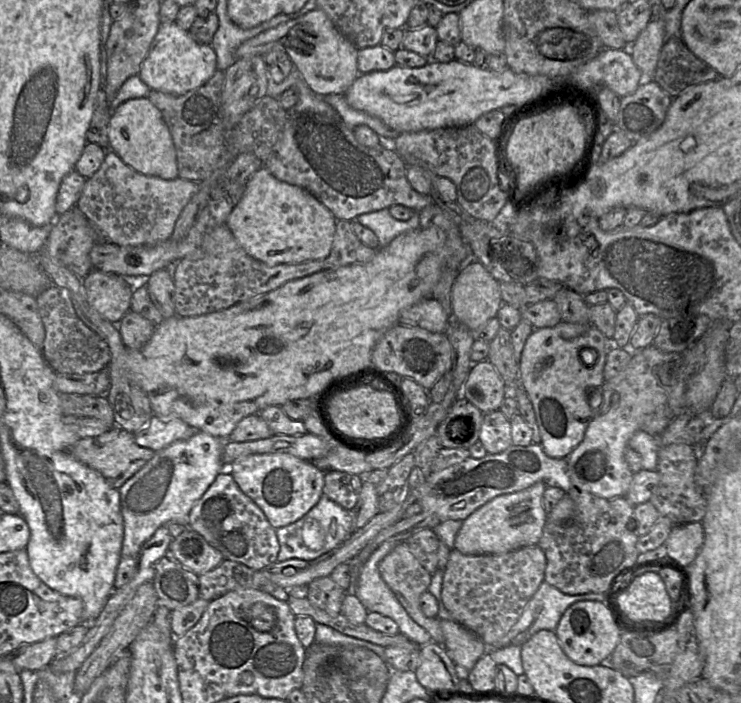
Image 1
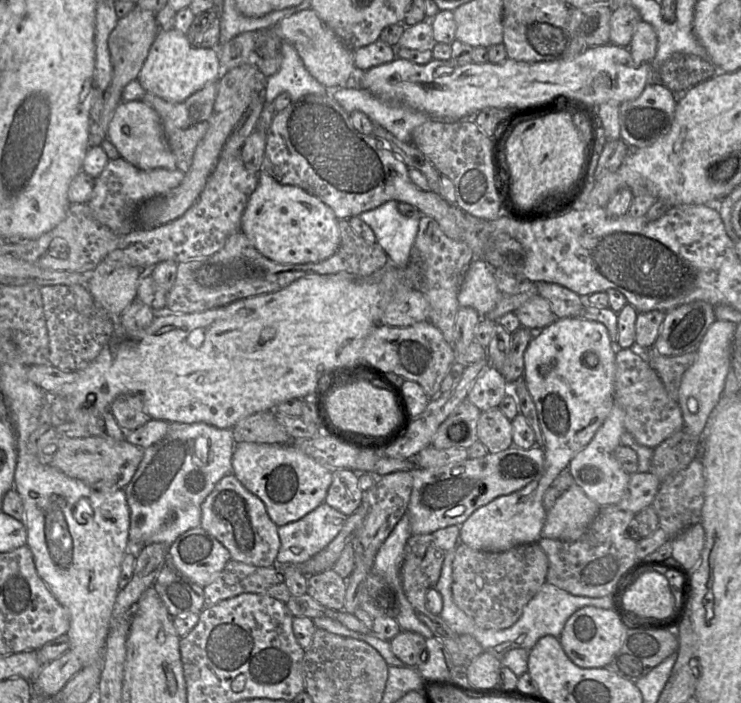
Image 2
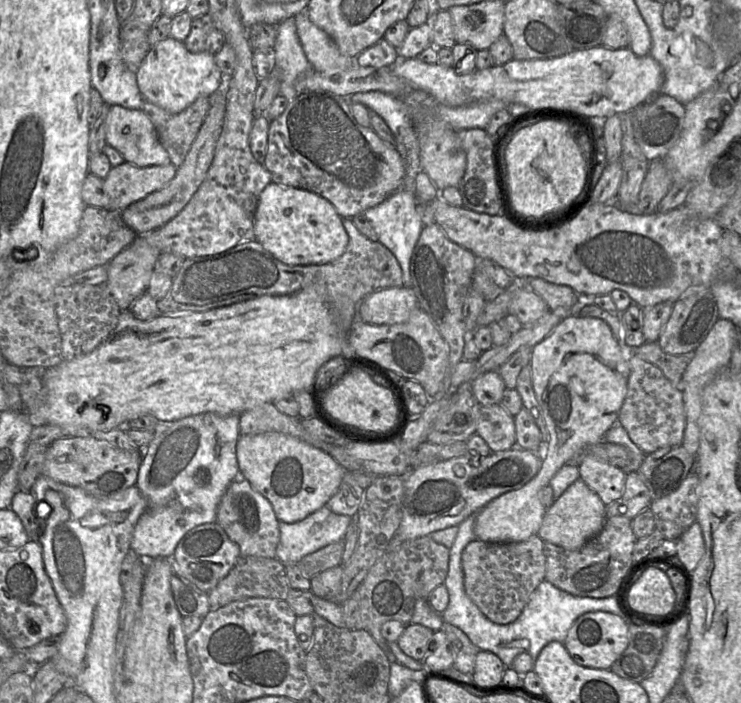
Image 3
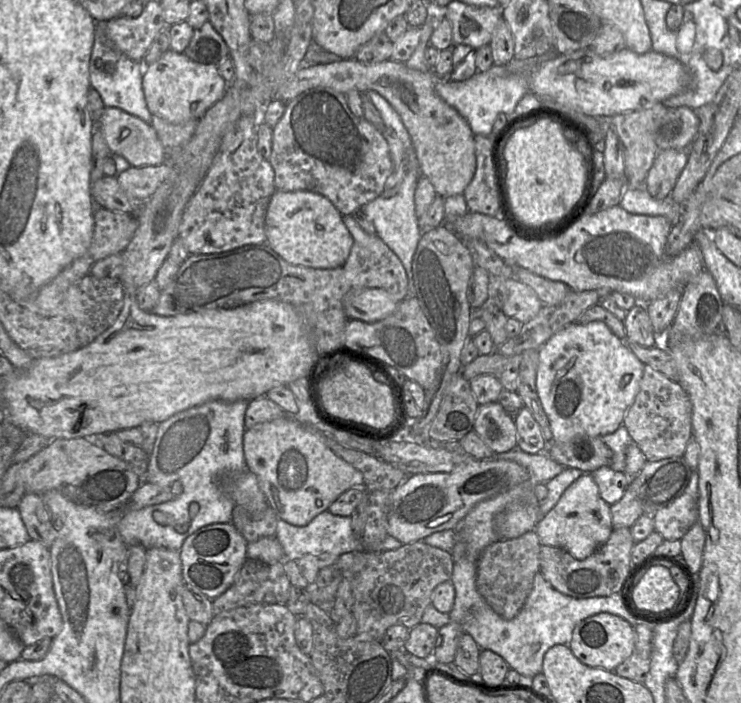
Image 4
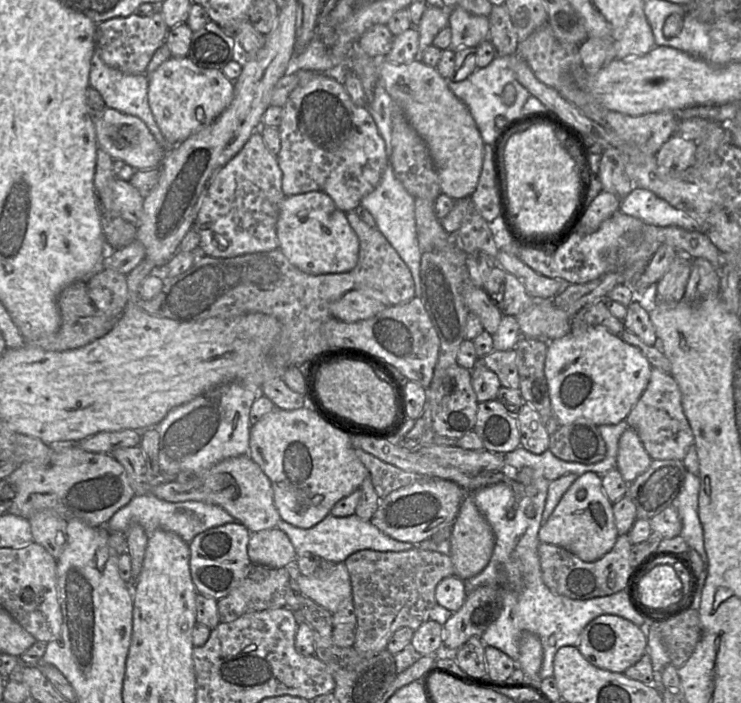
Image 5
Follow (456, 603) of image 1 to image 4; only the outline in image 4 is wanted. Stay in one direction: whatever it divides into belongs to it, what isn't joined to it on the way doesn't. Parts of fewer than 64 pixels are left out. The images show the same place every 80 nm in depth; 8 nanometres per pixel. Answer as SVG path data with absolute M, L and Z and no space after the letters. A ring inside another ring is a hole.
M535 530L529 531L525 534L523 534L522 536L518 537L518 538L514 538L514 539L510 539L510 540L500 540L497 542L494 542L492 544L490 544L489 546L487 546L481 553L481 555L479 556L478 560L477 560L477 573L476 573L476 588L478 593L485 599L485 601L487 602L487 604L492 608L492 610L498 614L499 616L501 616L503 619L505 620L511 620L513 618L515 618L518 613L521 611L521 609L523 608L532 588L533 588L533 583L534 583L534 578L536 576L536 574L540 571L540 549L541 549L541 542L540 539L538 537L538 535L536 534Z

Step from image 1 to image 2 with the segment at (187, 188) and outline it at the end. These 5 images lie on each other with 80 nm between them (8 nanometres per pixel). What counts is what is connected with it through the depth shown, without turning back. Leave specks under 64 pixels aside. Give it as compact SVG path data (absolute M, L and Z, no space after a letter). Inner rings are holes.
M122 157L110 159L101 174L95 178L94 188L86 203L94 218L119 236L125 236L138 229L135 215L138 207L145 201L163 195L177 187L184 179L180 169L138 168Z

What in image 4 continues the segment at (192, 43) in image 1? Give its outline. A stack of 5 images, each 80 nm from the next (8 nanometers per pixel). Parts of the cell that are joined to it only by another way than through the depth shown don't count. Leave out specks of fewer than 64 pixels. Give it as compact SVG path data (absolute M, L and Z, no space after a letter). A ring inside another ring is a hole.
M171 49L143 68L142 87L151 114L174 124L200 119L210 107L223 98L228 85L217 66L197 63L185 53Z

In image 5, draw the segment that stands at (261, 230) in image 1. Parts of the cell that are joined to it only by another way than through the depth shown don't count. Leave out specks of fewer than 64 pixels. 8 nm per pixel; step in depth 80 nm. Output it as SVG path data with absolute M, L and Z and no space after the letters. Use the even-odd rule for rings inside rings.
M311 191L286 196L277 221L279 249L294 266L310 275L344 273L356 266L359 239L346 213L339 210L325 192Z

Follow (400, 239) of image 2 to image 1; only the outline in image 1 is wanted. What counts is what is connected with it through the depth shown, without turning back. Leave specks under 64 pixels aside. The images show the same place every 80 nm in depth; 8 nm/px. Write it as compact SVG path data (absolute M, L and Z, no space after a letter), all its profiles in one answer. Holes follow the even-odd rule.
M388 208L363 213L355 220L375 233L381 248L398 235L420 228L419 212L414 212L409 220L401 221L395 219Z

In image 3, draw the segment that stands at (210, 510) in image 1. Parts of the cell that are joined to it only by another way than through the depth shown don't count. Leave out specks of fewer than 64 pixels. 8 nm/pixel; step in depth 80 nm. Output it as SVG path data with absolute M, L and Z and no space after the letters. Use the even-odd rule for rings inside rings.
M240 475L227 488L217 509L216 523L240 548L241 556L275 558L280 540L279 521L272 505Z

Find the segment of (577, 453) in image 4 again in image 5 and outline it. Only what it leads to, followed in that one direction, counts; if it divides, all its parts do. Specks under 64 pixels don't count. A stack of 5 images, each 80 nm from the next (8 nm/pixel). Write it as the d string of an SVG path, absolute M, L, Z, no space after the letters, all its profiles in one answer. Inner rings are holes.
M589 420L561 426L550 435L549 450L561 460L582 464L600 462L607 453L599 426Z

